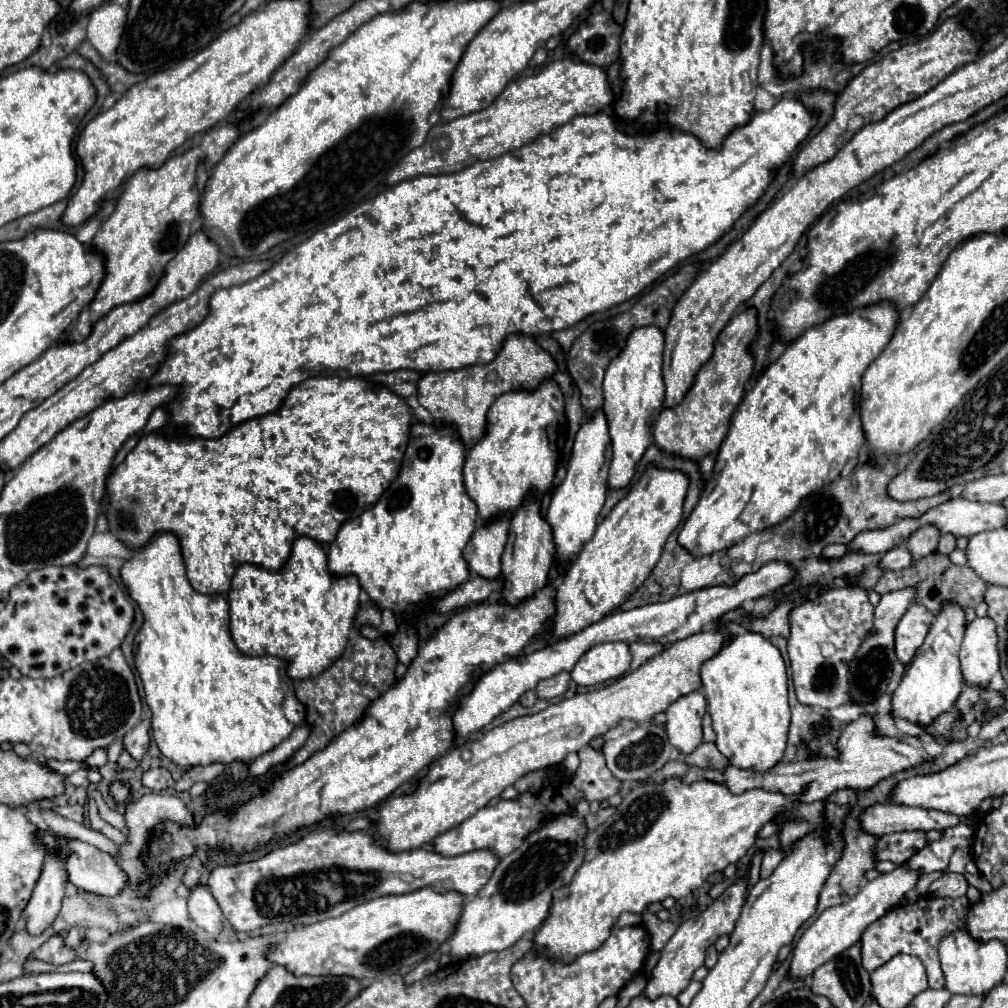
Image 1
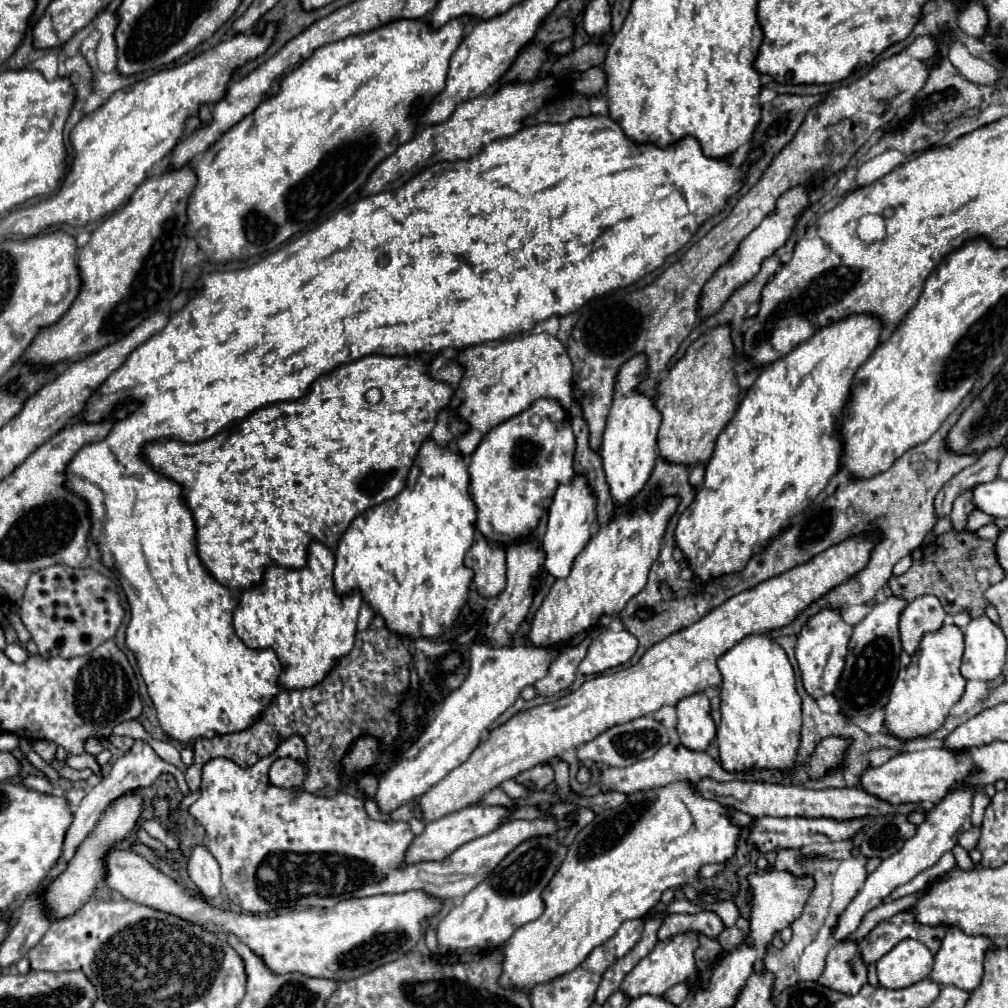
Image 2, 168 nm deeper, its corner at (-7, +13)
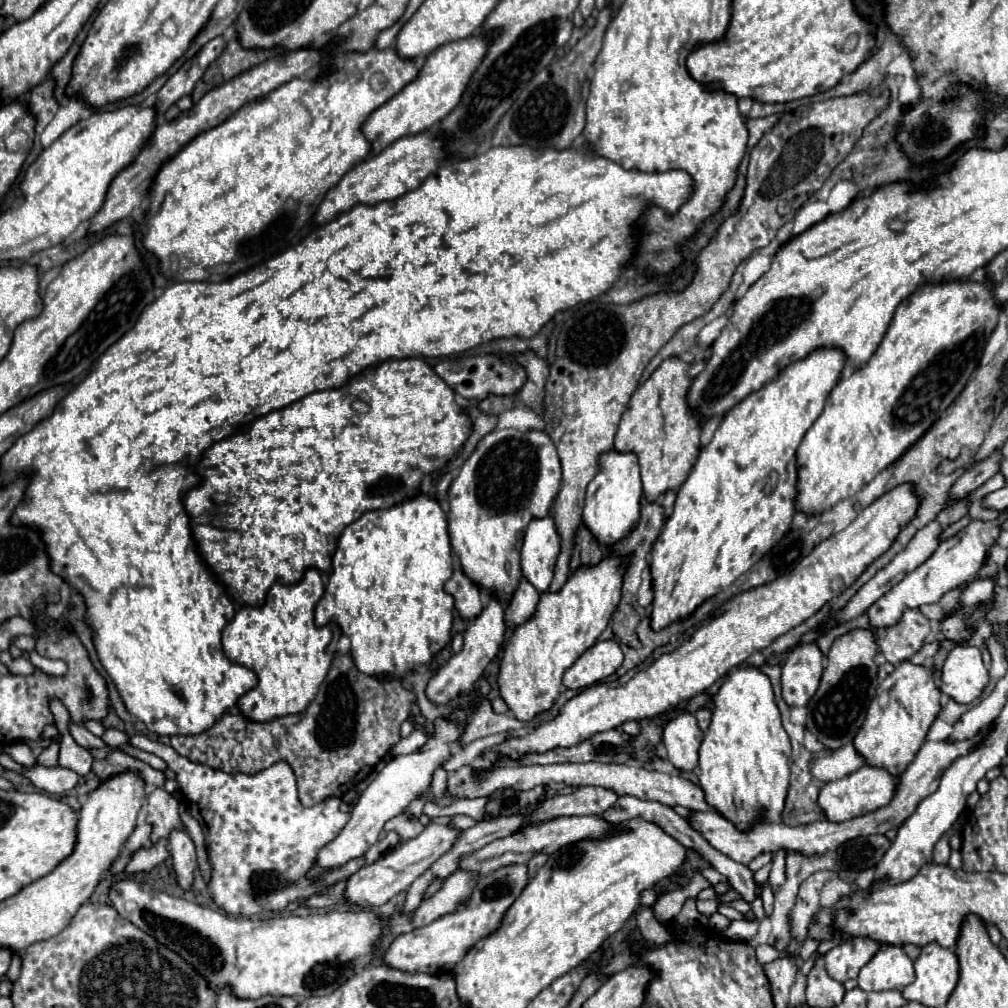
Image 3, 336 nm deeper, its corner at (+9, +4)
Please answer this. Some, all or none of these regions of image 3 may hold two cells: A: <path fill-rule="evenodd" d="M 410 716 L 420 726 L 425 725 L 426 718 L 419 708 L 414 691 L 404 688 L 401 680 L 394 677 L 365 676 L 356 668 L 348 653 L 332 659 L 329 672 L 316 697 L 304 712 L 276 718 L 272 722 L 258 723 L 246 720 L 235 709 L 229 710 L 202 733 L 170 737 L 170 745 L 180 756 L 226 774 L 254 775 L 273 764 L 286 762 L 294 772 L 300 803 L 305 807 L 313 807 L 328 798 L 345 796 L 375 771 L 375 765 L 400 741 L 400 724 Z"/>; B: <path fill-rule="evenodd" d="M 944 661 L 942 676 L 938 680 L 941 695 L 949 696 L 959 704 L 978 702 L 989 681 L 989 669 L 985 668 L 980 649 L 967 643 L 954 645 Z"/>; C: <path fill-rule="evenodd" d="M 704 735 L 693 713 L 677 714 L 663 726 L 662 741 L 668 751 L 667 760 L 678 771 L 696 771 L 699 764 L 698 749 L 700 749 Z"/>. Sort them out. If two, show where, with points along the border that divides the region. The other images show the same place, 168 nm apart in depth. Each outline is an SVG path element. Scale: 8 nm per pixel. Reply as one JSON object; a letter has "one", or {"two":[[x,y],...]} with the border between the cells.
{"A":"one","B":"one","C":"one"}

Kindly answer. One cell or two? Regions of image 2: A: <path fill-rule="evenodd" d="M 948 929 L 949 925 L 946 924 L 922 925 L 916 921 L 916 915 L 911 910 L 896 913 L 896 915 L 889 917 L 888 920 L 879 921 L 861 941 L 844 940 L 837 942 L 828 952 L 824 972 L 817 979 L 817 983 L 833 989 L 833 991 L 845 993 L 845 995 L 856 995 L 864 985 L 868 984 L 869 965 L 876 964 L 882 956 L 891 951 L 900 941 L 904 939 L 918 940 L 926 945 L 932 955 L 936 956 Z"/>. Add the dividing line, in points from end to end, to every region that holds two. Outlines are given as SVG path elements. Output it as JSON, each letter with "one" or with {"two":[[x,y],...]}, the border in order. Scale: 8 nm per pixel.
{"A":{"two":[[859,941],[859,955],[868,966]]}}

